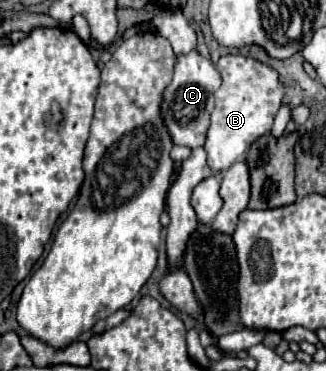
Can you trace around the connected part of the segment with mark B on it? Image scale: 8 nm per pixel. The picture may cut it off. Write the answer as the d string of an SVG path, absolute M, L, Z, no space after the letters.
M227 54L221 56L215 66L223 82L221 88L215 92L215 110L211 114L205 152L209 168L213 172L223 172L233 162L237 162L257 138L271 130L273 118L285 96L285 86L281 84L275 68L251 56Z

